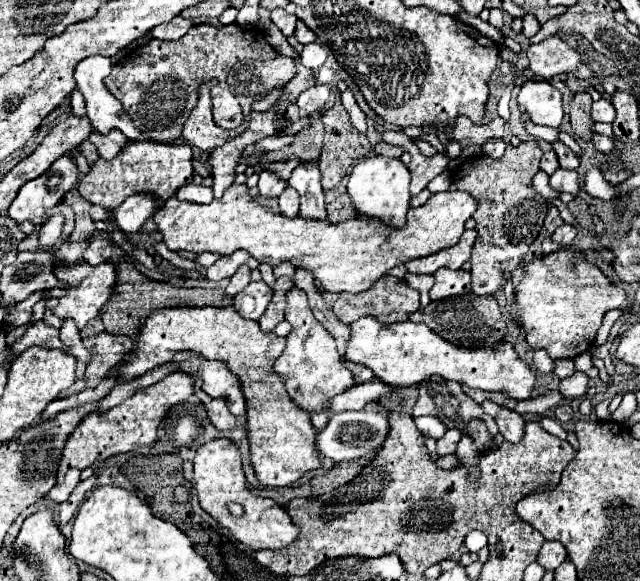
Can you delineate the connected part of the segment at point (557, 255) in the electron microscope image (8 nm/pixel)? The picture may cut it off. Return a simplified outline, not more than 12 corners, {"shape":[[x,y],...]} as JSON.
{"shape":[[576,245],[528,263],[516,289],[528,345],[588,351],[624,289]]}

